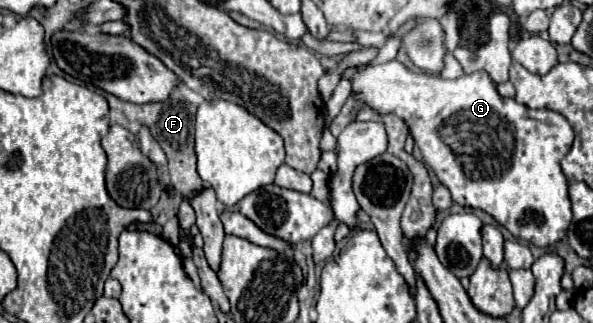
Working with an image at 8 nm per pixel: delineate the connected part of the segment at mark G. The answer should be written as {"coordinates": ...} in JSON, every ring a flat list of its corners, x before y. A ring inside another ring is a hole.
{"coordinates":[[394,59,384,65,346,67,342,79,352,83,352,97,356,101,380,115,394,113,406,123,410,137,422,151,424,163,436,173,438,181,450,189,454,203,486,211,514,237,542,249,566,237,572,211,568,181,560,169,560,161,572,147,574,131,564,115,550,109,530,109,514,99,500,97,486,71,464,73,458,79,442,79,440,75,412,71]]}

